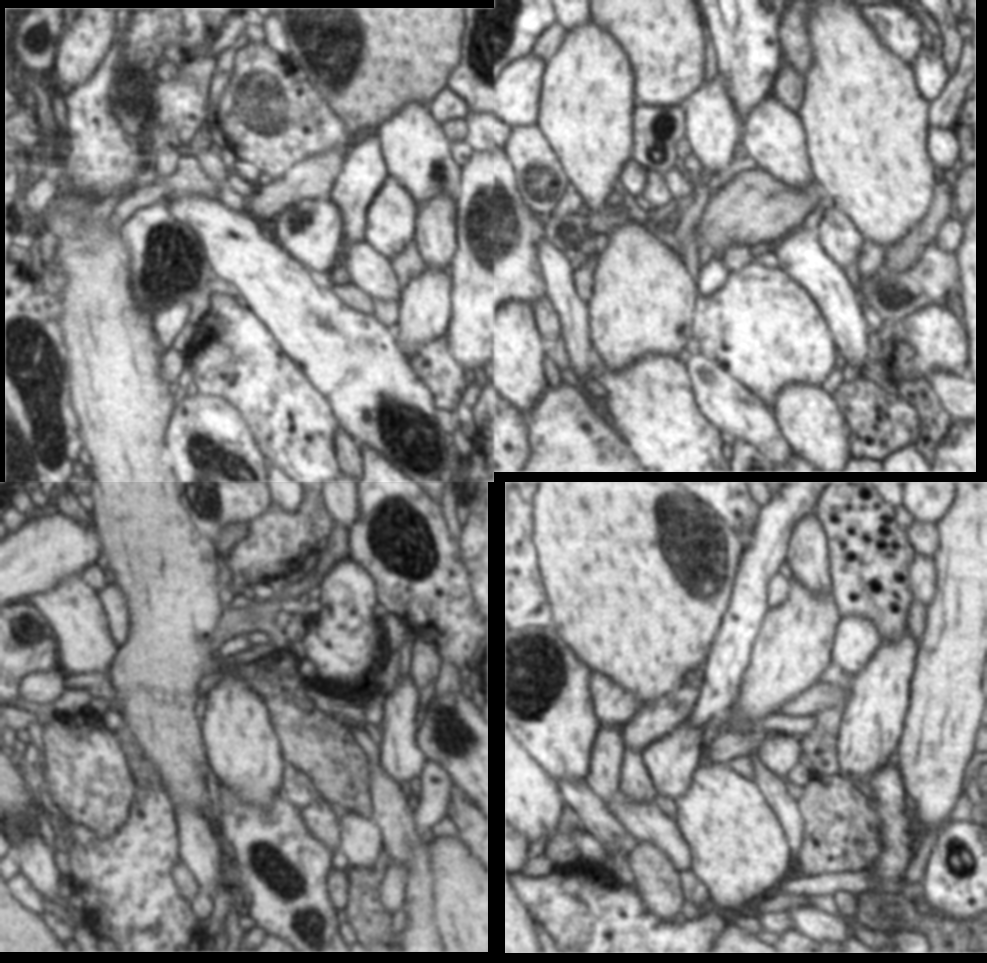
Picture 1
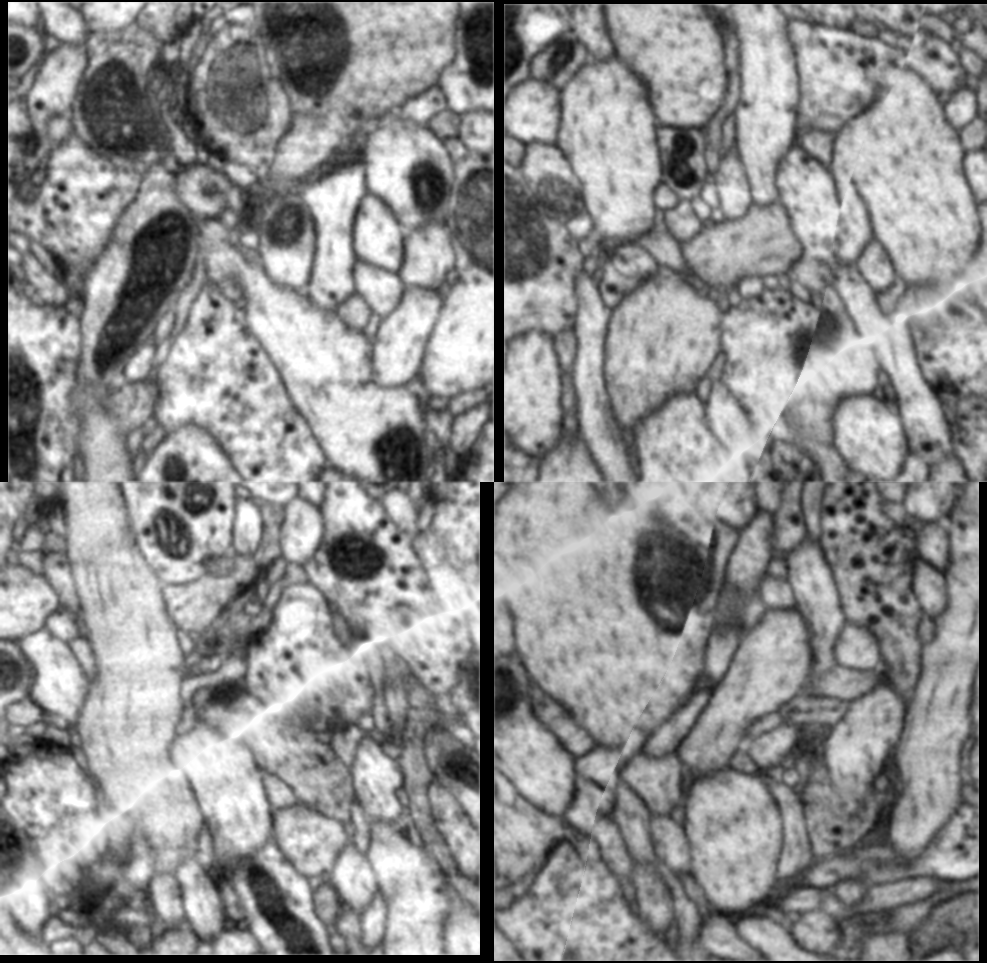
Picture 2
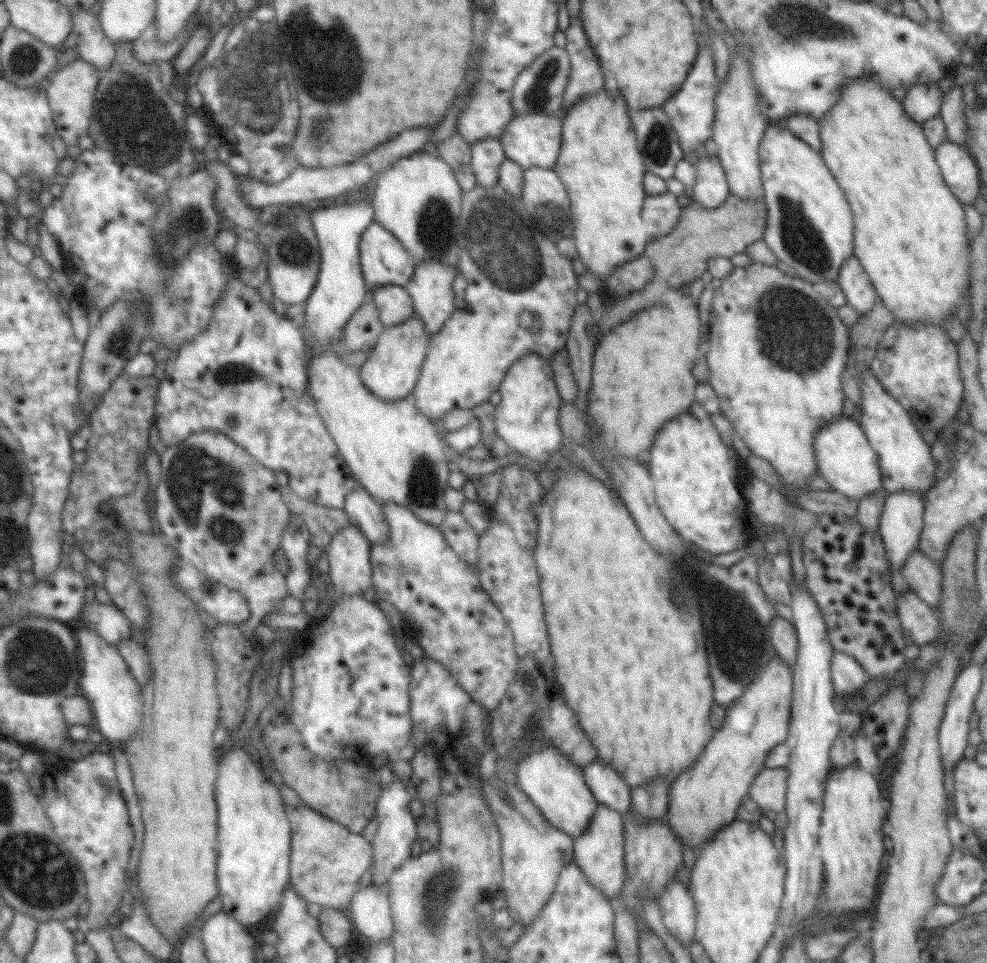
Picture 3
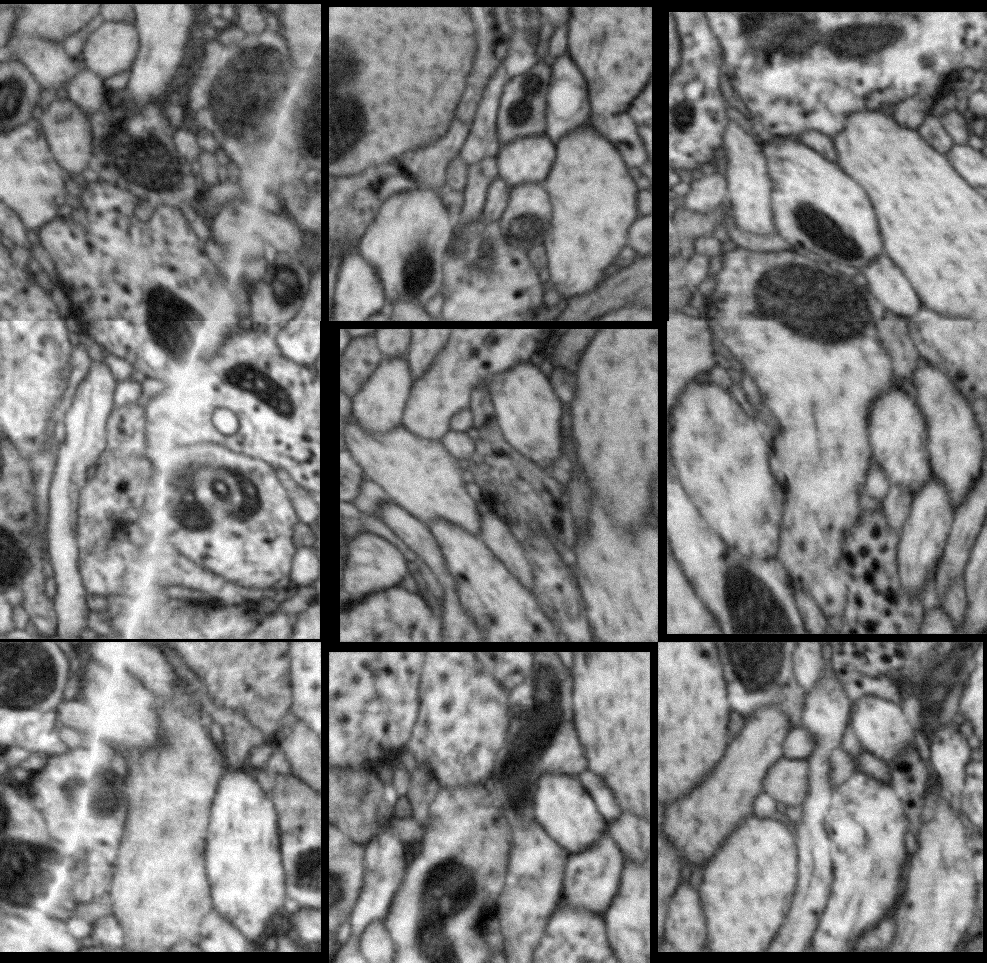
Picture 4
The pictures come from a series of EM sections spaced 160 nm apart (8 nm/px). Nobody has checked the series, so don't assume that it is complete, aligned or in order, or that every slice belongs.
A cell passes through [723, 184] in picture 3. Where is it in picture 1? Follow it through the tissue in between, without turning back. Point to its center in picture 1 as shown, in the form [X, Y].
[712, 128]

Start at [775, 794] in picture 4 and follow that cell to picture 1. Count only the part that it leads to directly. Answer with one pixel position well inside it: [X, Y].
[779, 754]

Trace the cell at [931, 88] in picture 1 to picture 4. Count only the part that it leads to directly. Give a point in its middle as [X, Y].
[908, 114]

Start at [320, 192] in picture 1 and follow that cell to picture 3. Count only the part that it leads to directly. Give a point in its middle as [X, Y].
[379, 34]

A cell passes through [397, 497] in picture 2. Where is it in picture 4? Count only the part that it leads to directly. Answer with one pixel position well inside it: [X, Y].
[496, 537]

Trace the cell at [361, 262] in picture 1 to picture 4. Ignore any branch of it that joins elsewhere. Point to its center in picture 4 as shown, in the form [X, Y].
[393, 334]

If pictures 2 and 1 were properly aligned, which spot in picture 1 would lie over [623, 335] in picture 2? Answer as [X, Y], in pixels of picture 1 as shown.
[600, 323]

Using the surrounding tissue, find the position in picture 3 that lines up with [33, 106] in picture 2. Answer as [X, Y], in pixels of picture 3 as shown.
[51, 104]

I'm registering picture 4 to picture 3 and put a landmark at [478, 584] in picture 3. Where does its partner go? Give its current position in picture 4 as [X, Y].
[514, 576]

